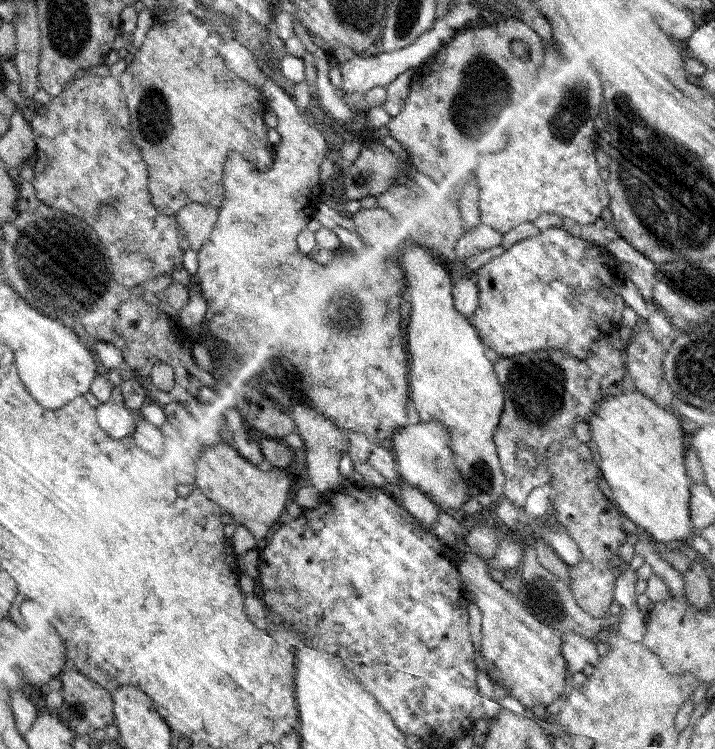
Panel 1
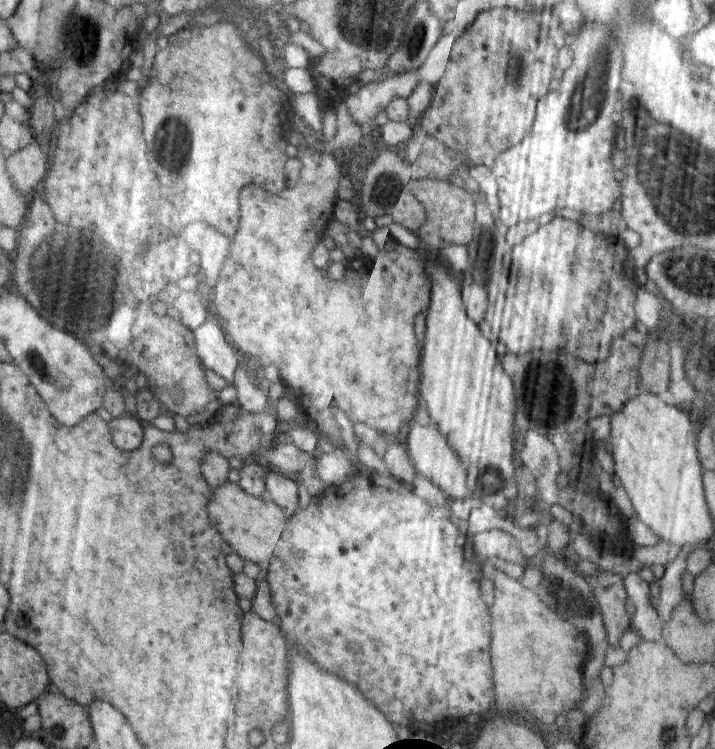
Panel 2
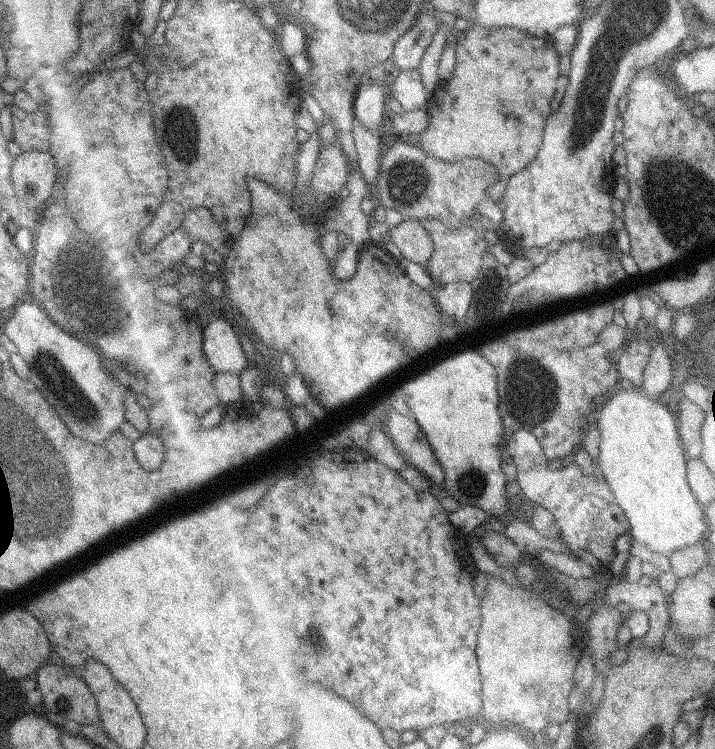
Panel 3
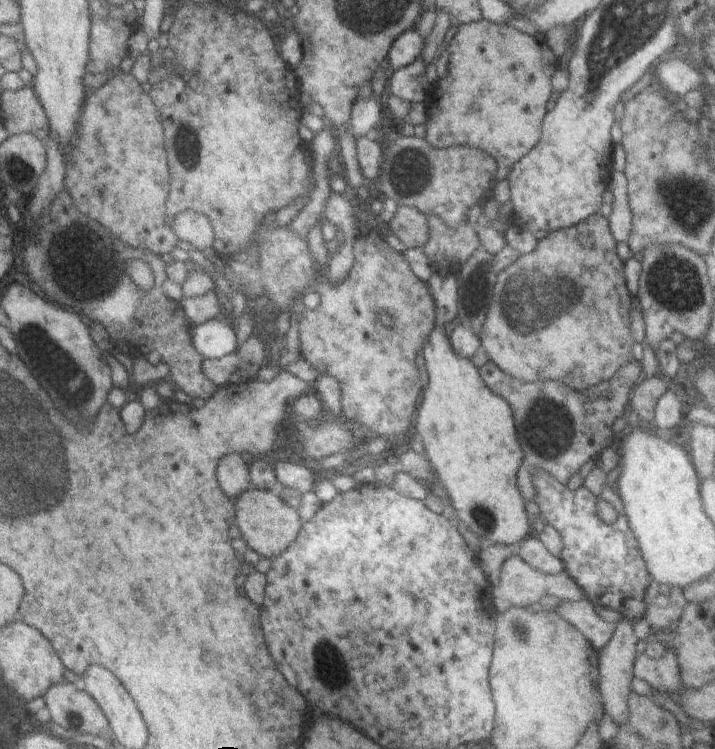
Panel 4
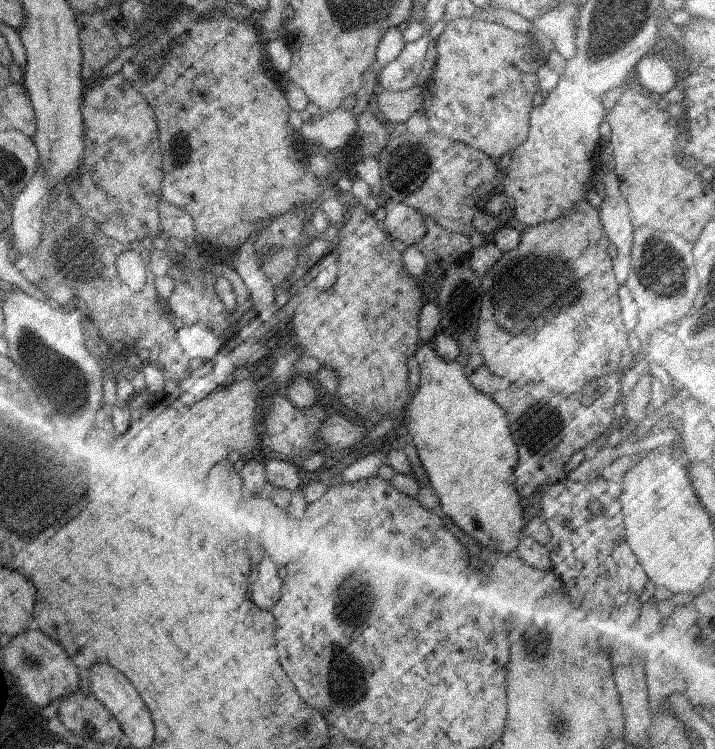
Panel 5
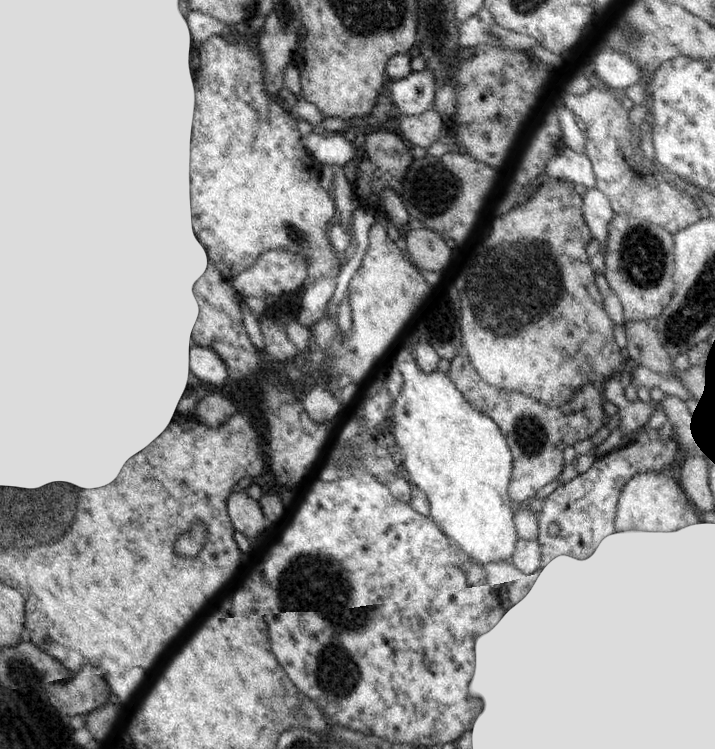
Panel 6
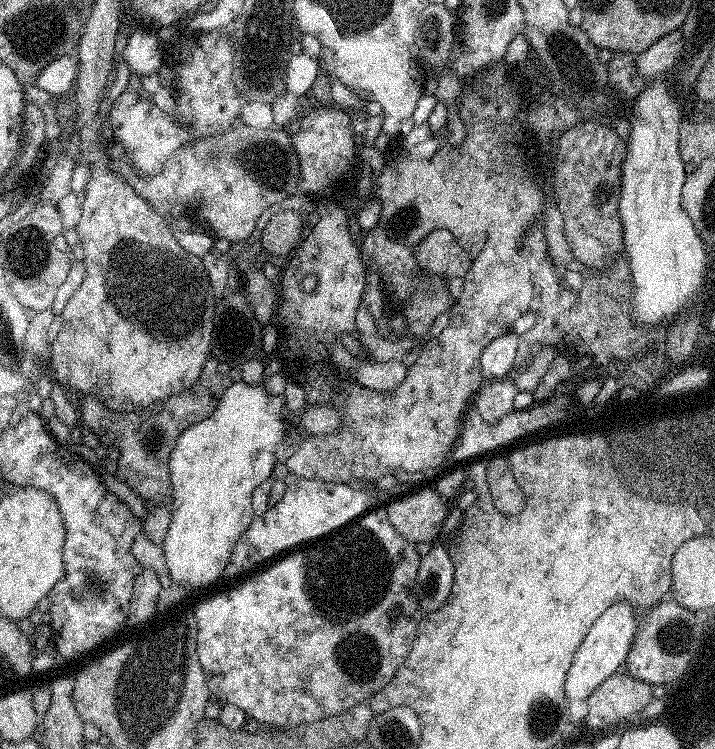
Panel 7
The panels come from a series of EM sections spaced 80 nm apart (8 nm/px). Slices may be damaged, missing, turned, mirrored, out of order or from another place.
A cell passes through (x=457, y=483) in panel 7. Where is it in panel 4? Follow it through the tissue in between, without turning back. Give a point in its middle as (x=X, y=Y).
(x=232, y=474)

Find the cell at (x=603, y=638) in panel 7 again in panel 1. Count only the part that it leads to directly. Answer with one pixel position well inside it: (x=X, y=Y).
(x=144, y=734)

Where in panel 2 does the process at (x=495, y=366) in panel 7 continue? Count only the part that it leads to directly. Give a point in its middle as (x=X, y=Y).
(x=216, y=354)

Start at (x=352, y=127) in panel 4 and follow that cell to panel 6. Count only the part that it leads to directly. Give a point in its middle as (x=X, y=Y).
(x=335, y=149)

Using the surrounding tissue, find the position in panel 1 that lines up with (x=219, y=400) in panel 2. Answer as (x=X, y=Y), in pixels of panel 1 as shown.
(x=206, y=387)

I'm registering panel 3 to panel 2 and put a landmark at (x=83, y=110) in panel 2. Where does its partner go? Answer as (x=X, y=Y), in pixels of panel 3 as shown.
(x=85, y=89)

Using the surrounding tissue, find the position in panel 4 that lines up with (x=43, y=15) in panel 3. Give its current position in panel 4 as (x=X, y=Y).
(x=47, y=20)

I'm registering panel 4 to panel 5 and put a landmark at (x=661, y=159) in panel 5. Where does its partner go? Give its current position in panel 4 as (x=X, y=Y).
(x=672, y=164)

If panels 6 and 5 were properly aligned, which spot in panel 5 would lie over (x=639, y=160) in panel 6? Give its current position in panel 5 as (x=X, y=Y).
(x=663, y=165)

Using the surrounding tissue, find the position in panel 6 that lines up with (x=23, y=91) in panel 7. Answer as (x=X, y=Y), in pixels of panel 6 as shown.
(x=644, y=90)

